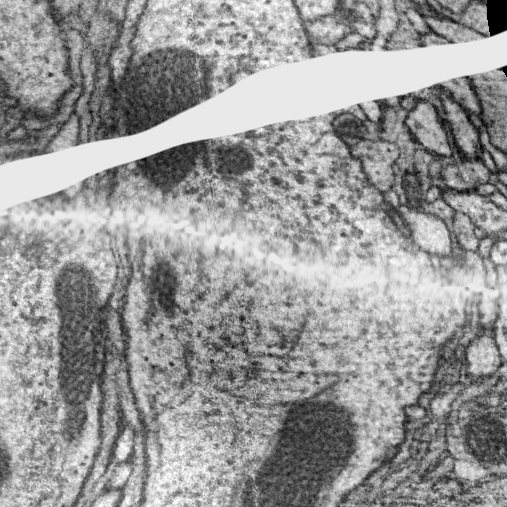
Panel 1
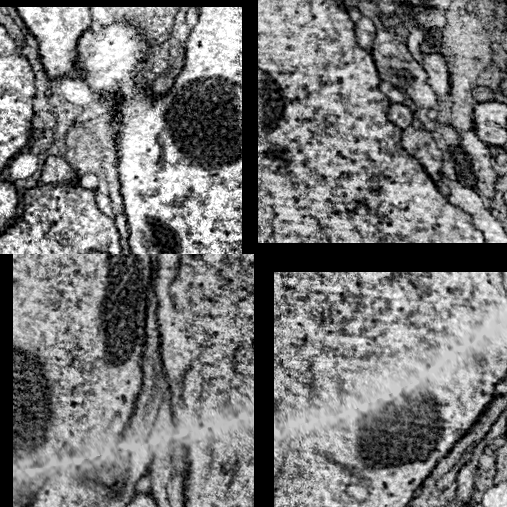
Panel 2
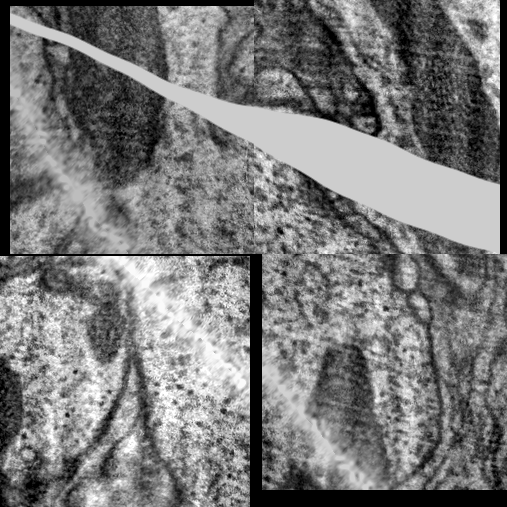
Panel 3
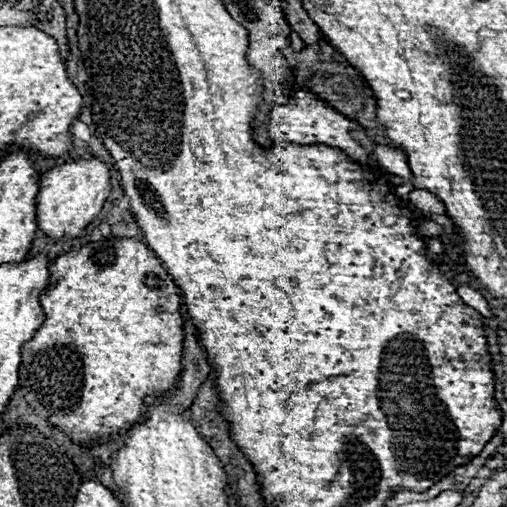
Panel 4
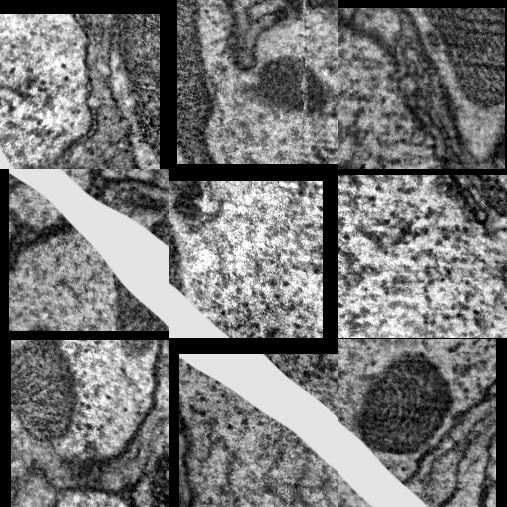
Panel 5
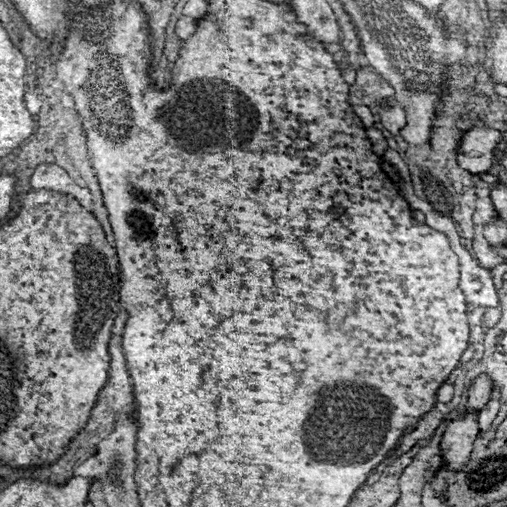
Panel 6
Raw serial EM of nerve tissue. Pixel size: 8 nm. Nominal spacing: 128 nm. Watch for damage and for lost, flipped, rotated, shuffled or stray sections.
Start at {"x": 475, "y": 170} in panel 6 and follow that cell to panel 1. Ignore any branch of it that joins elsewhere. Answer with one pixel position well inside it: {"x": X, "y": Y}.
{"x": 424, "y": 125}

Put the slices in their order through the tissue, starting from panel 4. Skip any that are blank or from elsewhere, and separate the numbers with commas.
4, 3, 5, 6, 2, 1

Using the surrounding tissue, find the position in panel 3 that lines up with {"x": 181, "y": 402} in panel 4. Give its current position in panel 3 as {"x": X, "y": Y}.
{"x": 123, "y": 423}

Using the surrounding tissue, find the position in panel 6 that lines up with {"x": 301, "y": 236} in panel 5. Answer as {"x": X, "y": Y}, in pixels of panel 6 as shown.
{"x": 258, "y": 233}

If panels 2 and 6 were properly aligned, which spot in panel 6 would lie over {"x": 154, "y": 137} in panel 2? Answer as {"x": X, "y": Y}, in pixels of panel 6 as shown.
{"x": 143, "y": 138}

